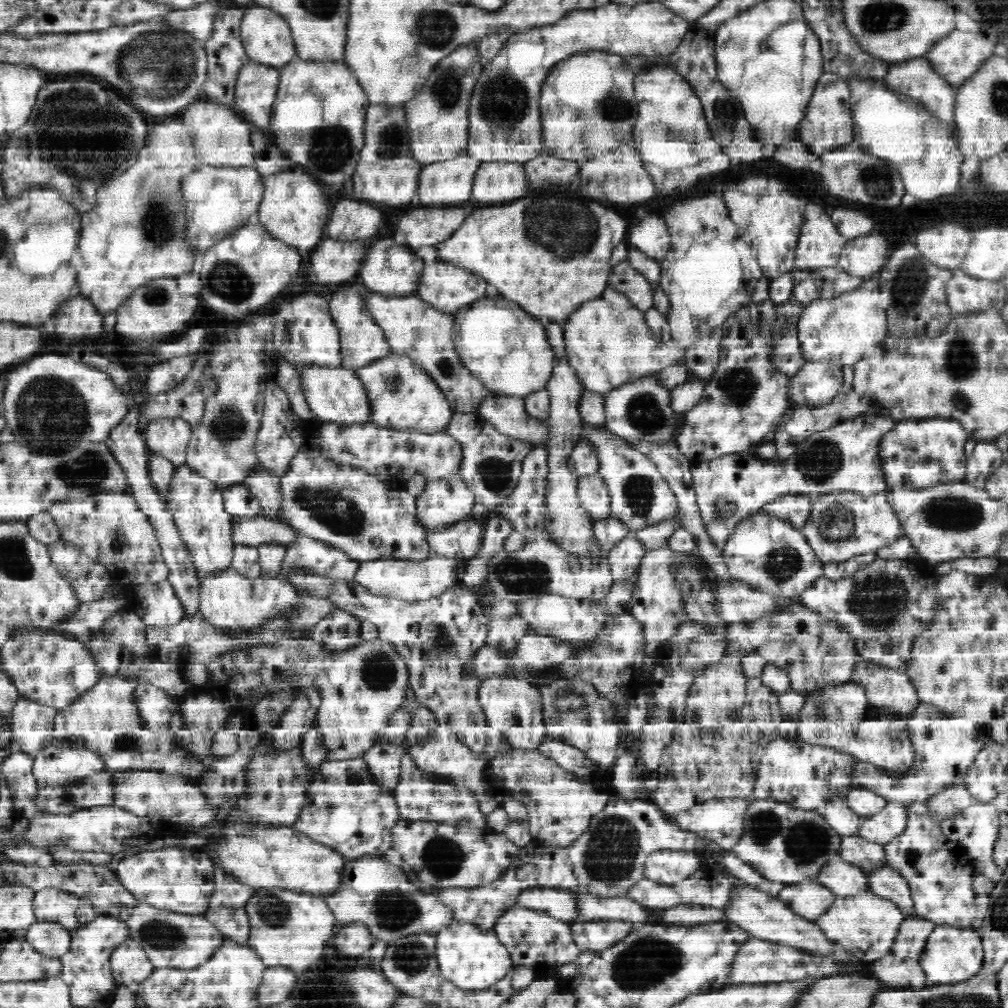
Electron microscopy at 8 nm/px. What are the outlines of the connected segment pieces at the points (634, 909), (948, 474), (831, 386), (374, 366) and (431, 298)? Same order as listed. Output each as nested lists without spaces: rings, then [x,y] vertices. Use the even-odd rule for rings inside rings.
[[[582,895],[578,921],[584,920],[626,920],[646,922],[650,920],[650,910],[636,902],[631,896],[614,896],[610,898]]]
[[[926,419],[900,421],[879,448],[887,487],[910,486],[928,488],[932,485],[963,480],[968,454],[965,449],[968,433],[956,420]]]
[[[830,361],[806,362],[791,378],[791,401],[797,406],[820,406],[832,402],[844,386],[842,368]]]
[[[390,352],[356,371],[372,401],[374,425],[434,433],[445,430],[455,413],[440,385],[408,353]]]
[[[438,258],[424,267],[416,294],[441,312],[456,314],[460,308],[470,307],[485,299],[486,288],[488,288],[488,282],[480,274],[474,274],[472,270],[466,270],[462,266],[456,266],[450,261],[444,262],[443,259]]]

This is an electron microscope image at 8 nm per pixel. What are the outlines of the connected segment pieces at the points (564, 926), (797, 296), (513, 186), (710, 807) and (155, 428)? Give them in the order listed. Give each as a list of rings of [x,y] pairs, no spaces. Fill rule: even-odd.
[[[514,906],[495,924],[494,929],[499,940],[506,945],[513,964],[531,966],[540,972],[540,975],[552,976],[552,968],[576,960],[576,956],[582,952],[581,946],[575,943],[571,923],[558,920],[543,911],[526,910]]]
[[[838,264],[820,268],[792,268],[792,299],[808,305],[812,300],[832,299],[841,293],[856,289],[863,277],[852,276]]]
[[[490,160],[483,162],[475,176],[471,202],[504,202],[522,198],[528,182],[522,162]]]
[[[706,800],[704,804],[694,804],[688,810],[676,812],[674,824],[684,830],[694,830],[706,834],[706,838],[716,840],[726,850],[738,842],[741,836],[742,812],[746,810],[749,800]]]
[[[161,418],[143,426],[147,448],[166,456],[175,466],[184,464],[194,426],[184,418]]]

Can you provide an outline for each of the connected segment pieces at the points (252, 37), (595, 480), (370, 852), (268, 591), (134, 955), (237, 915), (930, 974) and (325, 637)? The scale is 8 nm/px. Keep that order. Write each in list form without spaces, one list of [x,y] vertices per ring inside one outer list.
[[[253,2],[247,6],[241,22],[241,37],[251,61],[282,67],[297,58],[296,43],[288,21],[268,6],[260,6]]]
[[[597,472],[577,479],[577,495],[588,519],[595,521],[611,516],[611,496],[607,484]]]
[[[363,757],[344,758],[344,760],[326,760],[318,767],[309,782],[304,807],[298,814],[298,820],[292,824],[296,831],[302,832],[314,841],[343,852],[347,858],[383,857],[384,852],[392,848],[390,830],[398,820],[399,809],[389,792],[382,792],[372,776]]]
[[[231,564],[224,566],[225,568],[218,567],[208,575],[199,575],[198,608],[208,622],[222,628],[252,628],[268,616],[282,612],[286,606],[290,606],[298,592],[294,585],[278,577],[251,579],[238,573]]]
[[[130,934],[111,954],[112,972],[120,986],[131,986],[146,980],[155,969],[145,950]]]
[[[222,908],[222,910],[210,912],[206,917],[224,936],[228,936],[228,940],[240,942],[241,945],[248,945],[251,924],[245,908],[232,910]]]
[[[938,924],[928,934],[924,952],[920,954],[920,968],[926,974],[926,984],[959,983],[970,979],[980,972],[985,961],[983,940],[980,931],[975,928]]]
[[[337,608],[311,627],[308,638],[316,641],[324,653],[347,651],[362,641],[360,619]]]

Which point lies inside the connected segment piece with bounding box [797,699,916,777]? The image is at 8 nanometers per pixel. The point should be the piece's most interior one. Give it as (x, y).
(886, 742)

